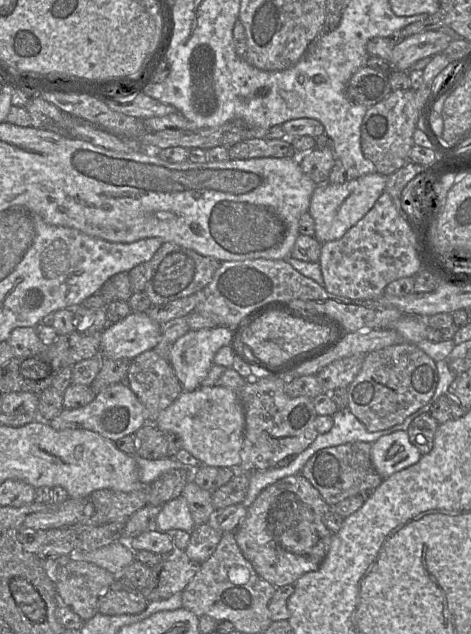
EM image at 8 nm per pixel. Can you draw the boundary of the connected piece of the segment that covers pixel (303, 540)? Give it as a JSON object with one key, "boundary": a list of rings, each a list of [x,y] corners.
{"boundary":[[[301,474],[284,477],[259,493],[234,531],[235,540],[262,579],[276,588],[294,585],[302,575],[318,570],[329,551],[333,533],[323,523],[323,516],[329,508],[320,493]]]}

